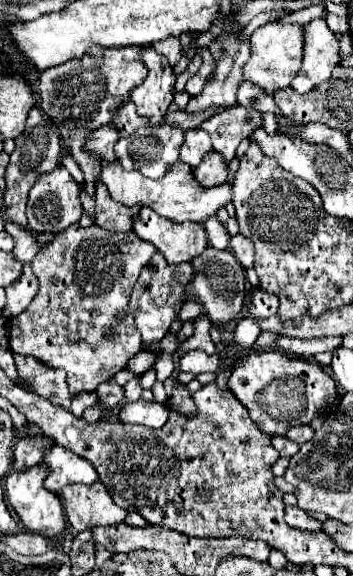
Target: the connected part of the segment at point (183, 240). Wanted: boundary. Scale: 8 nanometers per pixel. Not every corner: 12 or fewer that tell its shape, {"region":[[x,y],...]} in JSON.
{"region":[[141,208],[133,230],[171,264],[209,246],[203,224],[175,224]]}

